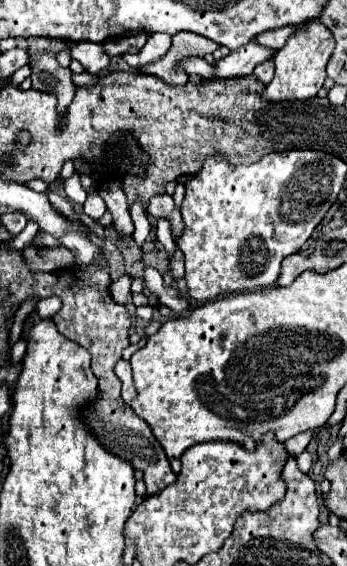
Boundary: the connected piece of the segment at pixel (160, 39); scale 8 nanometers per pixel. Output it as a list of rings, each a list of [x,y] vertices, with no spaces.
[[[150,34],[148,36],[148,42],[144,44],[144,48],[138,52],[138,54],[122,54],[122,60],[126,64],[130,64],[132,68],[138,68],[138,66],[144,66],[148,62],[154,62],[158,60],[160,56],[164,56],[170,48],[170,34]]]

